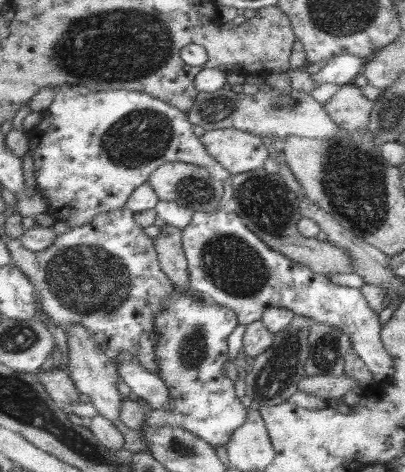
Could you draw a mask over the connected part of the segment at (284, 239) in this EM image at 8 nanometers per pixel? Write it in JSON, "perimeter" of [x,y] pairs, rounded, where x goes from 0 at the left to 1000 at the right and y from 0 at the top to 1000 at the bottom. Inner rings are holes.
{"perimeter":[[[652,358],[578,369],[573,375],[575,422],[583,426],[583,456],[595,458],[620,489],[647,502],[662,523],[696,540],[751,557],[780,578],[822,585],[830,578],[869,578],[872,549],[864,538],[805,508],[746,502],[733,489],[733,470],[743,464],[738,419],[701,388],[691,369],[669,371]]]}

